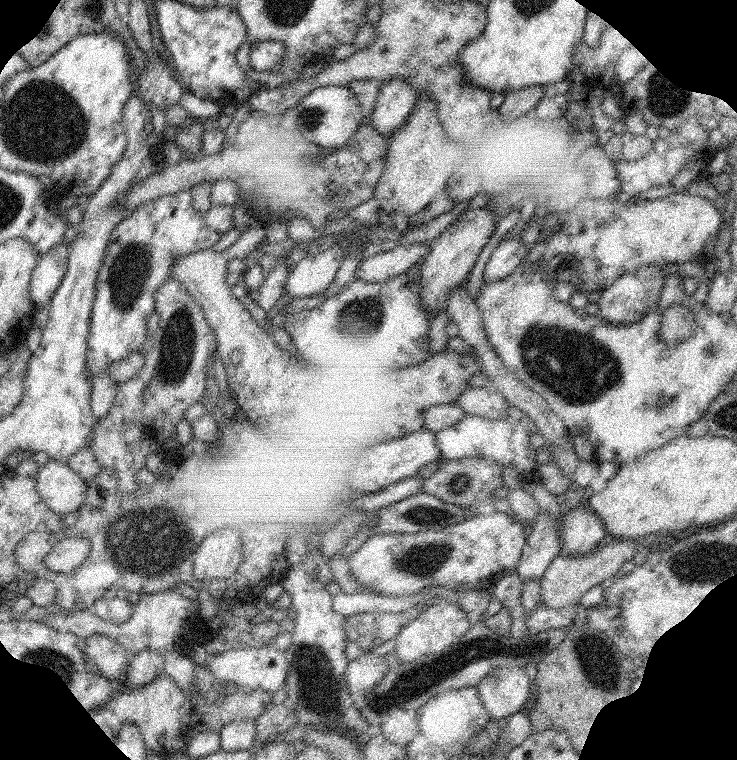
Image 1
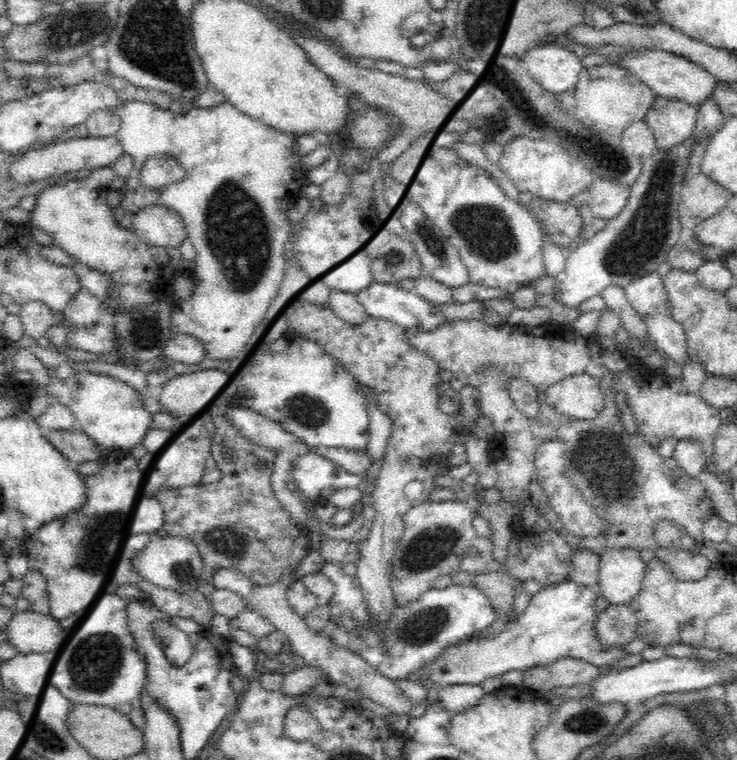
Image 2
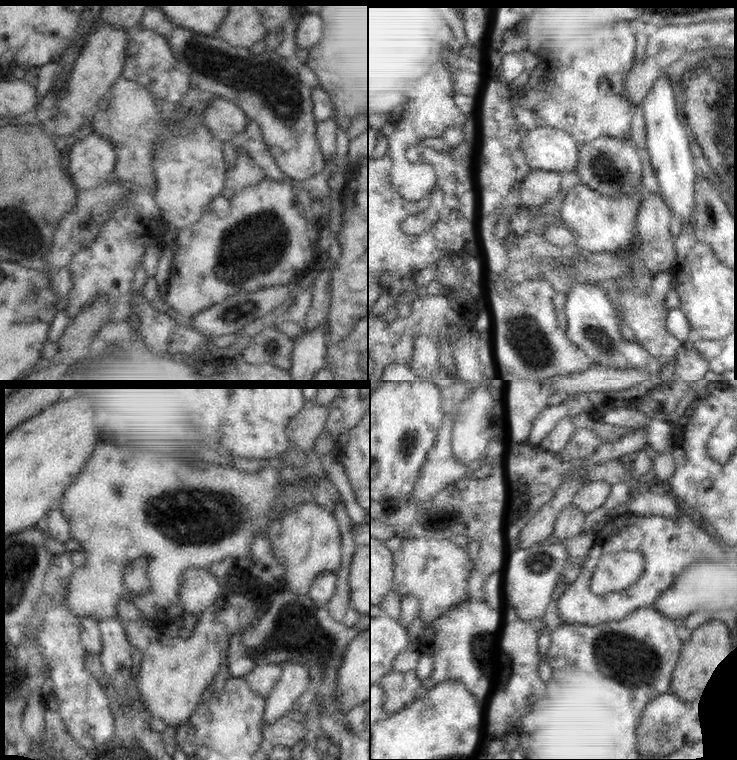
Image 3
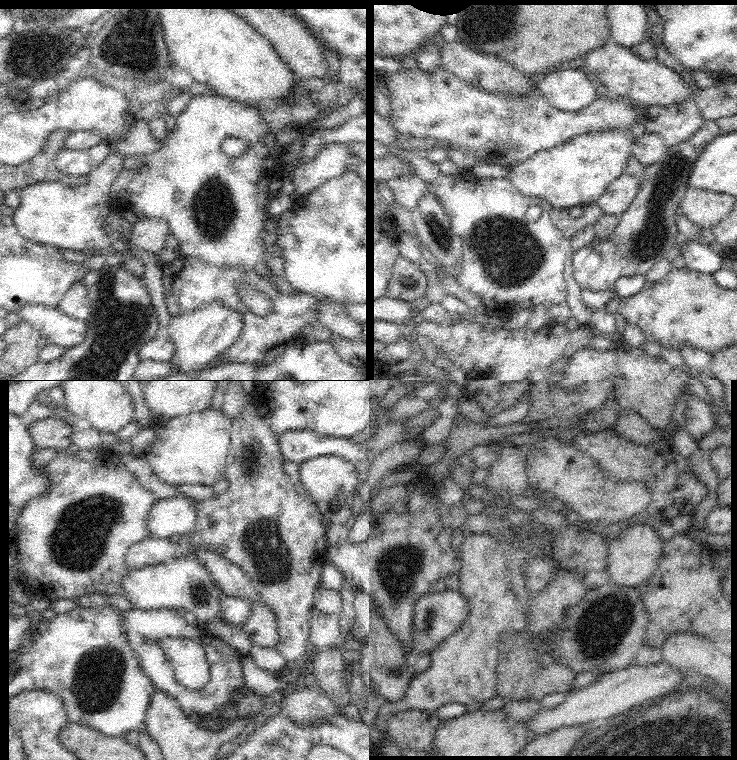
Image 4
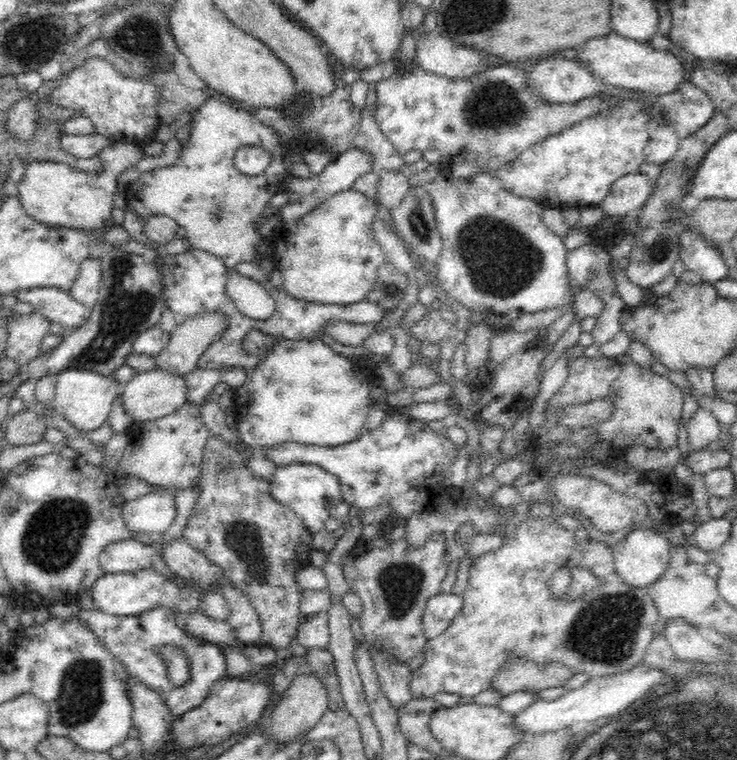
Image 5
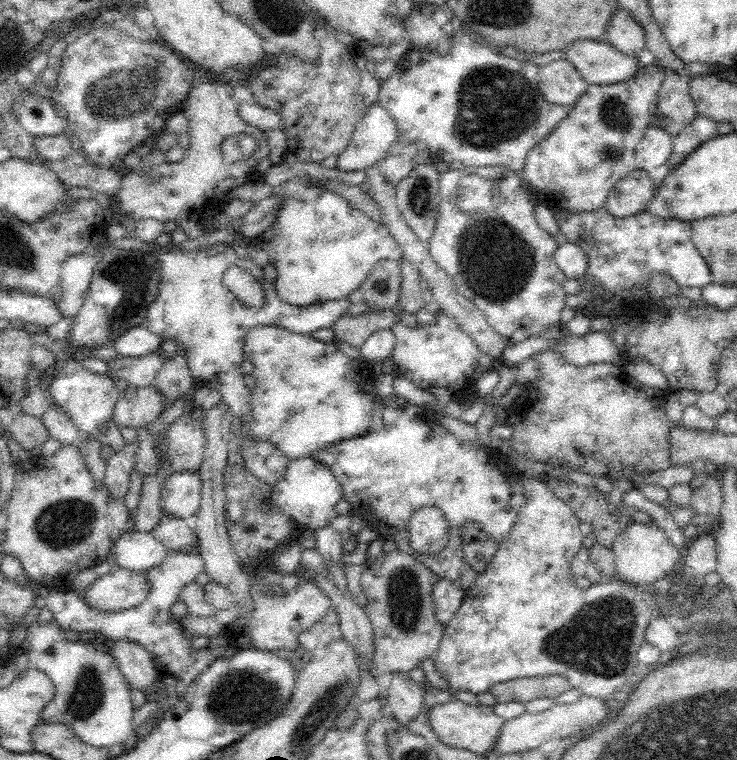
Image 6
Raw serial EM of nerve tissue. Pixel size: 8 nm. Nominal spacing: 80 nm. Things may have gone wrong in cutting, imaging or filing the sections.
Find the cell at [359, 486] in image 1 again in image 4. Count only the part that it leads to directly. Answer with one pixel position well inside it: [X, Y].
[396, 312]

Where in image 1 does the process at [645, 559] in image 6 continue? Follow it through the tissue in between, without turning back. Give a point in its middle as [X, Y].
[63, 490]

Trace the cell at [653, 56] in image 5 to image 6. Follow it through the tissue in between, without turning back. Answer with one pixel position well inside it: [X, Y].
[597, 62]

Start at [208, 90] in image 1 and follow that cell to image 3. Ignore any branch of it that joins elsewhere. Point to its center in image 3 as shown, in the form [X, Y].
[670, 545]

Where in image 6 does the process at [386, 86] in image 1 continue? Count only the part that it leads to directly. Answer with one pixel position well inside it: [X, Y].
[181, 497]

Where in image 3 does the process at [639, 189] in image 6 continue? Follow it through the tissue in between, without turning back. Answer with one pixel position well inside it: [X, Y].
[225, 118]

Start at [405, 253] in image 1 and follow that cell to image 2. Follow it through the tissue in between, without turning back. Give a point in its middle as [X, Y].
[270, 436]

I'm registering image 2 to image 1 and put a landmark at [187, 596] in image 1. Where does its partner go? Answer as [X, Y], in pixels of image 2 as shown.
[631, 401]

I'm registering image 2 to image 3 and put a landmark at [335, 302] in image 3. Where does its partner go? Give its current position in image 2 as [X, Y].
[440, 325]

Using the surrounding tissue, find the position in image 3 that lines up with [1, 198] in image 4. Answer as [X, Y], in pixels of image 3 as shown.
[147, 739]

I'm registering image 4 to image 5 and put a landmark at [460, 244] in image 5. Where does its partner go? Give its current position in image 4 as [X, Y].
[475, 244]

